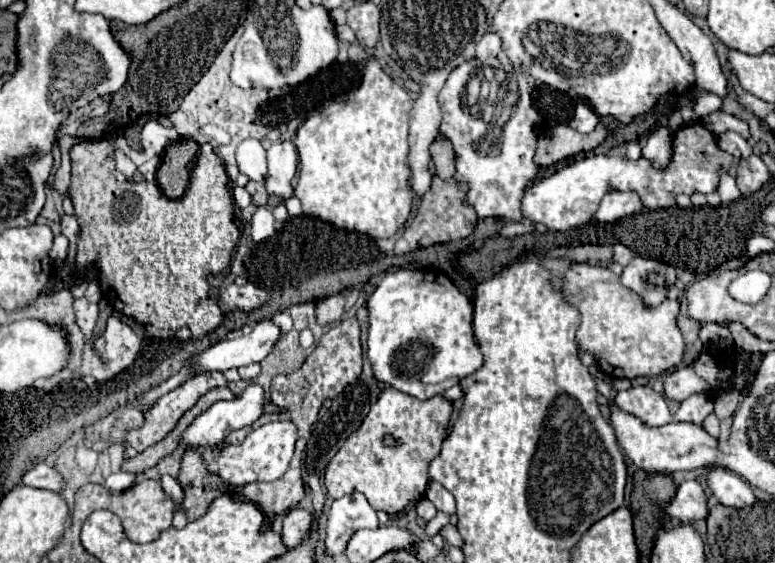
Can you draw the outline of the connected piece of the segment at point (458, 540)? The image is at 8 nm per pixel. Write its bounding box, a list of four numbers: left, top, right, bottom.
[440,524,464,546]

